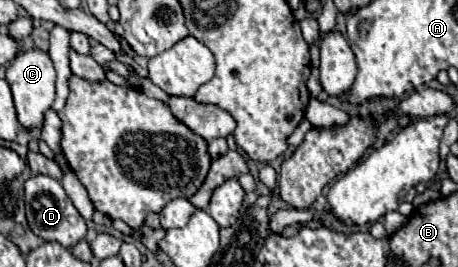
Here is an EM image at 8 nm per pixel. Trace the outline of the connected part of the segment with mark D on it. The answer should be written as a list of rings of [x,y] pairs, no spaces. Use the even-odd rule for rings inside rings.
[[[31,176],[25,182],[25,206],[27,206],[27,220],[29,220],[29,228],[41,236],[43,240],[49,242],[59,242],[65,248],[75,246],[81,238],[85,238],[87,226],[85,220],[81,218],[81,214],[75,210],[73,202],[69,200],[69,196],[65,194],[63,186],[59,180],[51,178],[51,176]]]

